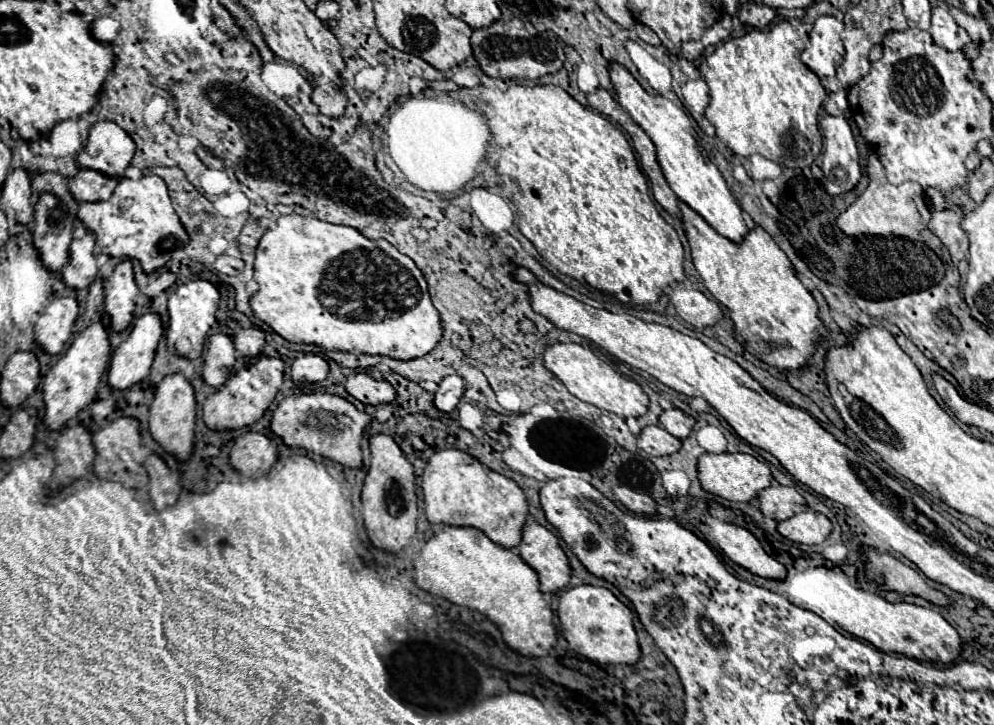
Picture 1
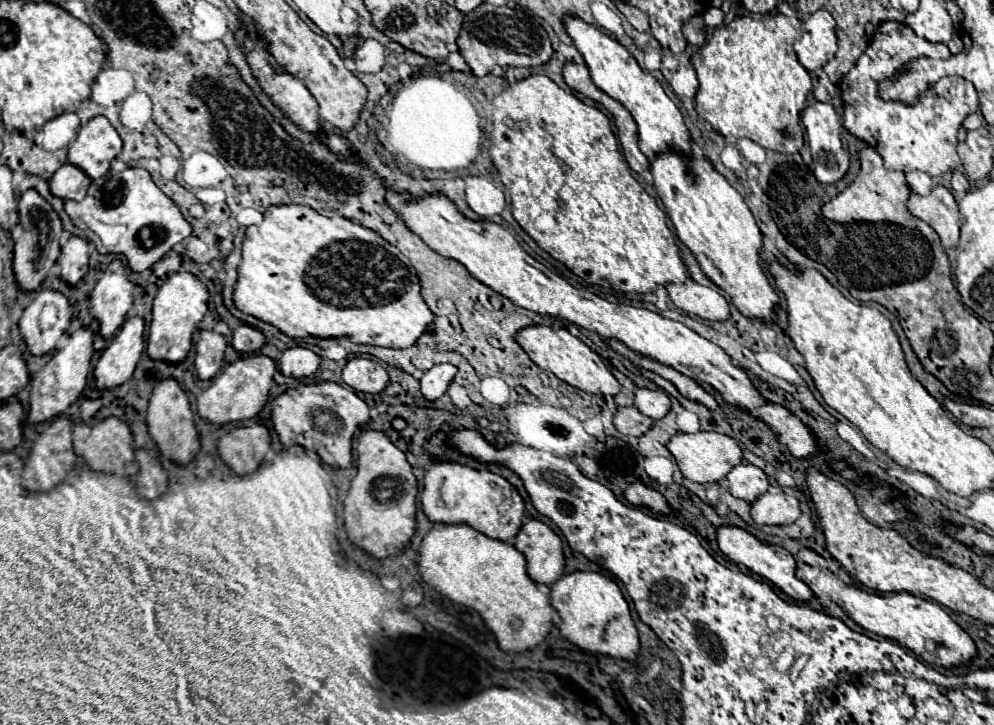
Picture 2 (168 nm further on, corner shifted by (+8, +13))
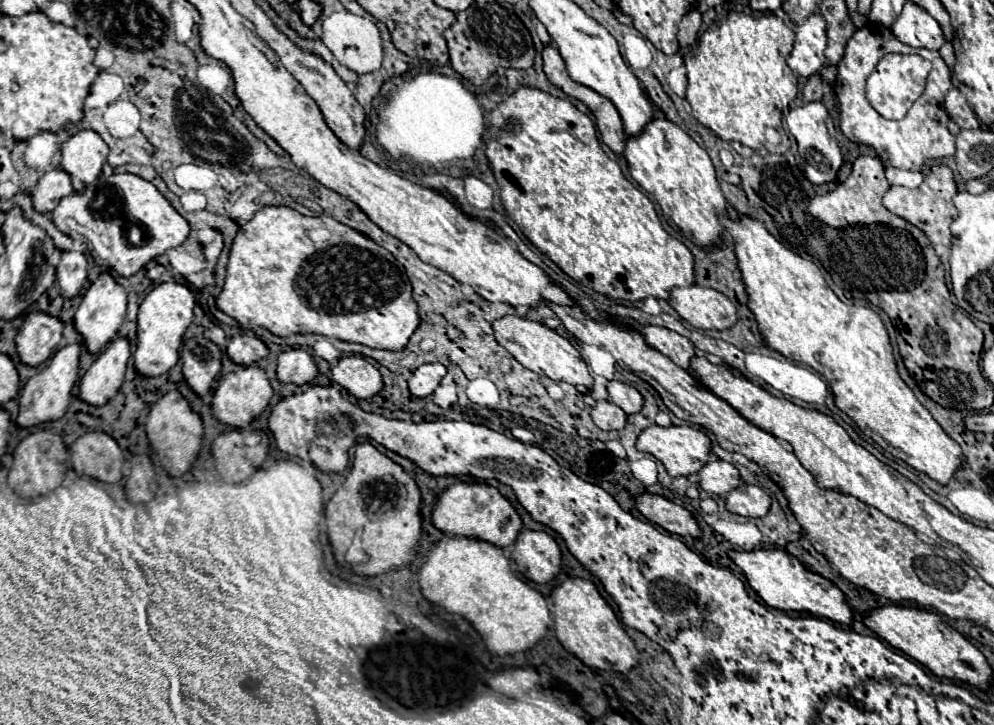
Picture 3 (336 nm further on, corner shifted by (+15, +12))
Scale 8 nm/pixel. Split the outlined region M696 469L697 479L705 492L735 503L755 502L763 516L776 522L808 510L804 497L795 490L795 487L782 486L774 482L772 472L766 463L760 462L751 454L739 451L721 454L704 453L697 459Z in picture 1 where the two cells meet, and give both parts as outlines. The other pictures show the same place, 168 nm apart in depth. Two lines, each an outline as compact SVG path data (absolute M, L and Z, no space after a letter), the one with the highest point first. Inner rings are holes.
M739 451L701 454L697 459L696 469L697 479L699 479L700 486L705 492L735 503L755 502L756 494L759 494L759 491L765 490L774 482L772 472L765 462L760 462L751 454L743 454Z
M773 482L771 486L756 494L755 504L763 516L776 522L791 518L791 515L808 510L804 497L795 489Z

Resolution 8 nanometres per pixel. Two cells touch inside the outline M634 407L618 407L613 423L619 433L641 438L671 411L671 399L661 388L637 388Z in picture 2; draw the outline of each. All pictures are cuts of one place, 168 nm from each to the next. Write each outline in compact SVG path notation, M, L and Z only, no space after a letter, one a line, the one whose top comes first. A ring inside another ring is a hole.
M637 388L635 391L635 407L654 421L663 419L671 411L671 399L661 388Z
M618 407L616 414L613 416L613 423L619 430L619 433L626 436L641 438L641 436L655 426L651 417L641 413L636 407Z

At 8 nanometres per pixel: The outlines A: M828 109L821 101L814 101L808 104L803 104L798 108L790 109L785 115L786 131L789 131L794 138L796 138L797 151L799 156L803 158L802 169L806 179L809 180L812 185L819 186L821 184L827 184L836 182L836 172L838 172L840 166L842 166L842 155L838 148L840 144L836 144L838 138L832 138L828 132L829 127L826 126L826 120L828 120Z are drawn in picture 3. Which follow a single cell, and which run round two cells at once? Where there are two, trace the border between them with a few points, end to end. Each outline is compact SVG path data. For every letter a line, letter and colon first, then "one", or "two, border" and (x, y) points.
A: one

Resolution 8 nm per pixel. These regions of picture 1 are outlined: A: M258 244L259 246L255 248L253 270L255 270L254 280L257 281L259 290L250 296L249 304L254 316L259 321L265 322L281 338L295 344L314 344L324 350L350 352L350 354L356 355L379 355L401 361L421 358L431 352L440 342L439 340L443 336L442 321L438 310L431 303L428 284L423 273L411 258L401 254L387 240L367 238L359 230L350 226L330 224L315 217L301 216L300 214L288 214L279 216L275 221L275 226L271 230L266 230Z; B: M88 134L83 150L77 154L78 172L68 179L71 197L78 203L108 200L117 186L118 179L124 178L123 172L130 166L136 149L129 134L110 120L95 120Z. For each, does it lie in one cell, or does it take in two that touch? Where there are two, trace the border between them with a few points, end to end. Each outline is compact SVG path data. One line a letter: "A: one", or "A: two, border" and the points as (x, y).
A: one
B: two, border (78, 169), (94, 169), (117, 179)

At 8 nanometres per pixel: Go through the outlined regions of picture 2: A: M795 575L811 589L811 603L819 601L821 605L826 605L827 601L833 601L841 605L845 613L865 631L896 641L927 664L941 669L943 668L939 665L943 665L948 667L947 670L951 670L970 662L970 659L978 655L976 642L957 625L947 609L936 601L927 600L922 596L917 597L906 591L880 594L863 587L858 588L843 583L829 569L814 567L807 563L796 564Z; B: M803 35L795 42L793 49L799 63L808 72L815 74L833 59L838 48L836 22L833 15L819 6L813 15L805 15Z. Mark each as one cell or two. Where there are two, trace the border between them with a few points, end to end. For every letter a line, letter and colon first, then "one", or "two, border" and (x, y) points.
A: one
B: one

